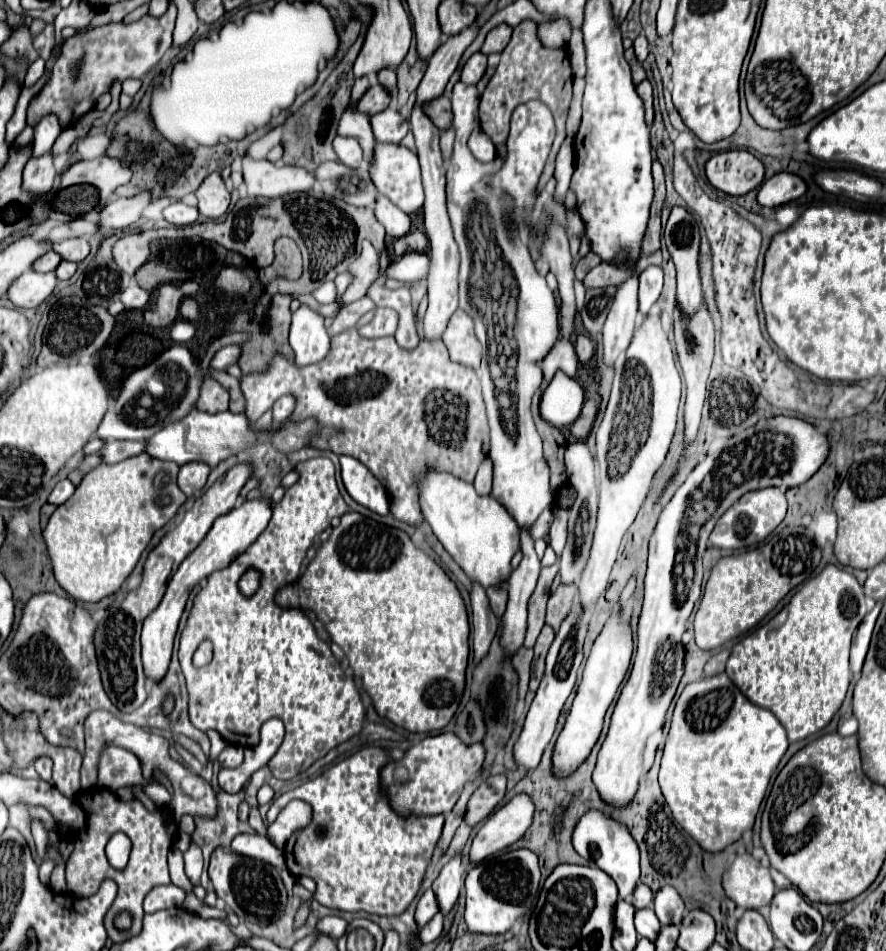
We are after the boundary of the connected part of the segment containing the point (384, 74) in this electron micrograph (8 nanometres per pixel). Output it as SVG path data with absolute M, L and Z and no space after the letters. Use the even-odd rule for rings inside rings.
M385 67L385 69L377 71L377 81L379 81L381 85L385 85L387 91L395 93L395 71L393 71L393 69Z

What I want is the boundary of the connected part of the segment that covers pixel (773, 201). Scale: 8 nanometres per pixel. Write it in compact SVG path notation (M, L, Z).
M775 173L771 179L765 179L757 189L757 203L763 207L779 207L789 201L799 199L807 191L803 179L793 173Z

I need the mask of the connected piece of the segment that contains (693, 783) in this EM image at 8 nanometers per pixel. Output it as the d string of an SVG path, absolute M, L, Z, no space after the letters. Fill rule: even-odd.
M725 673L683 689L665 743L659 785L675 821L709 853L719 853L753 827L769 779L789 747L777 717L753 705Z

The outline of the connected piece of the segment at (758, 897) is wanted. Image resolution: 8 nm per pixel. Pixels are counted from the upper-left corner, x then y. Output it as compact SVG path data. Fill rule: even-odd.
M749 853L735 857L731 869L725 873L723 887L725 893L743 909L759 909L769 905L775 895L769 869L761 867L761 863Z

